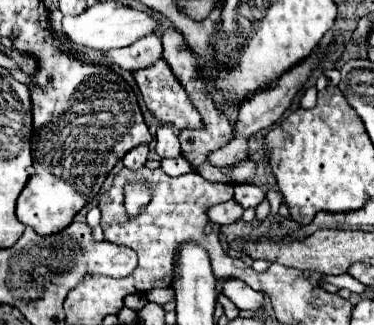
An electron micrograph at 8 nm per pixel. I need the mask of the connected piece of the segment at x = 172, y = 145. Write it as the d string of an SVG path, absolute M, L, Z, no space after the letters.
M161 126L157 130L157 144L155 144L155 152L161 158L179 158L181 156L181 142L175 134L173 128L169 126Z

